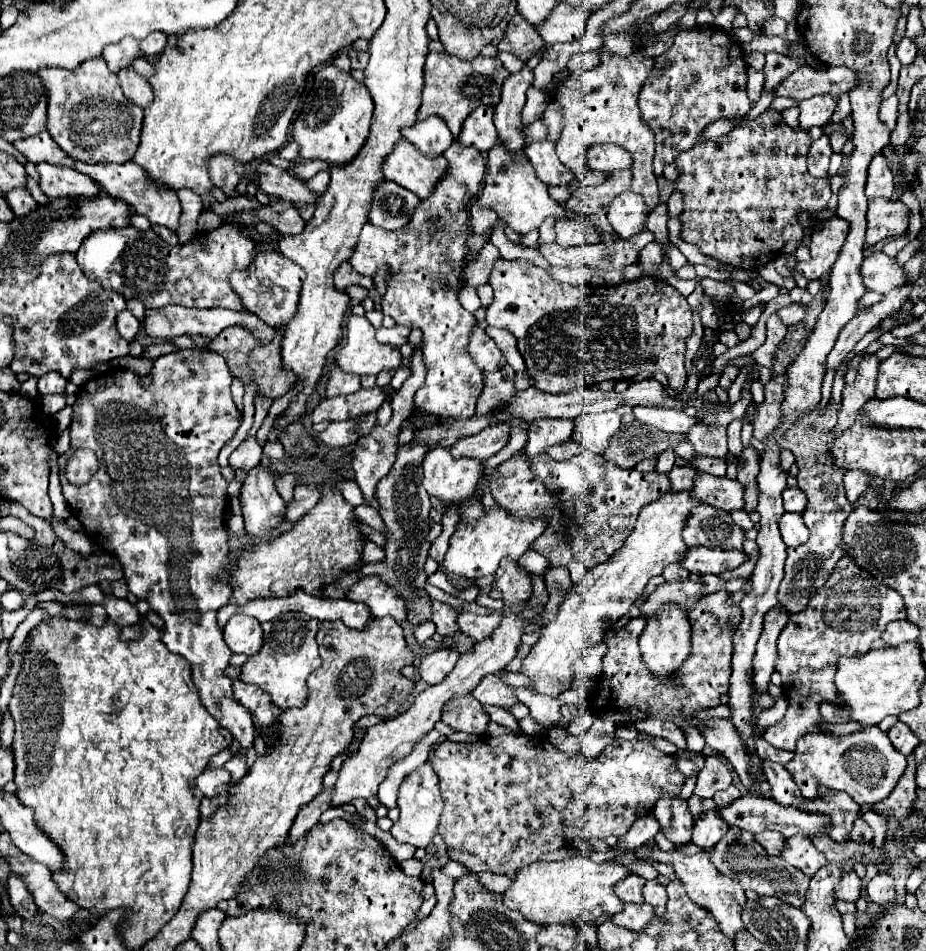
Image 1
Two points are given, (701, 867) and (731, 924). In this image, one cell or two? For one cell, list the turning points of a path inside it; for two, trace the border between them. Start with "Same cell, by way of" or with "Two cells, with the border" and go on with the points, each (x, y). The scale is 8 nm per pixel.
Same cell, by way of (712, 896)

